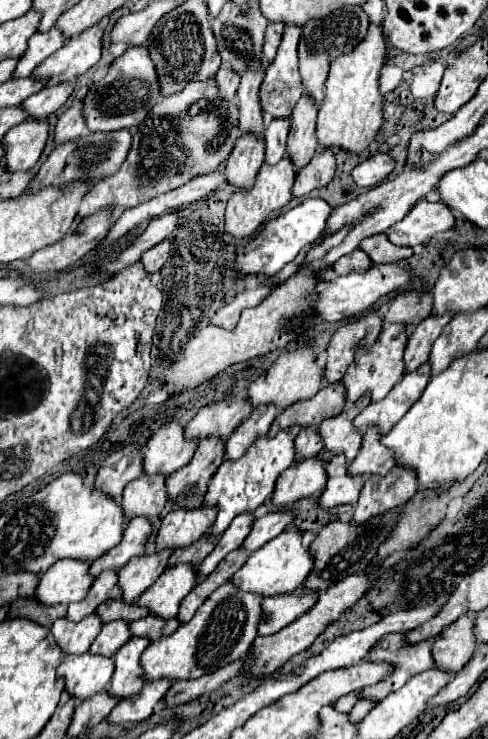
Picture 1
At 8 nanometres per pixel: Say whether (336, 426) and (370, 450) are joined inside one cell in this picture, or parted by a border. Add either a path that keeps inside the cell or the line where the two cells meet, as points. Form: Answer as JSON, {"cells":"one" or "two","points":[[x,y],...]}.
{"cells":"two","points":[[348,462],[353,461],[353,459],[355,459],[355,457],[357,456],[357,453],[359,452],[359,449],[362,445],[362,434]]}

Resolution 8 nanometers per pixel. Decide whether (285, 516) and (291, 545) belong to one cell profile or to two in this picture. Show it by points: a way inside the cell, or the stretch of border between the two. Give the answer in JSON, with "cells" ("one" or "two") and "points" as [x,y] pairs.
{"cells":"two","points":[[249,554],[254,553],[257,549],[263,547],[265,543],[268,543],[287,529]]}

